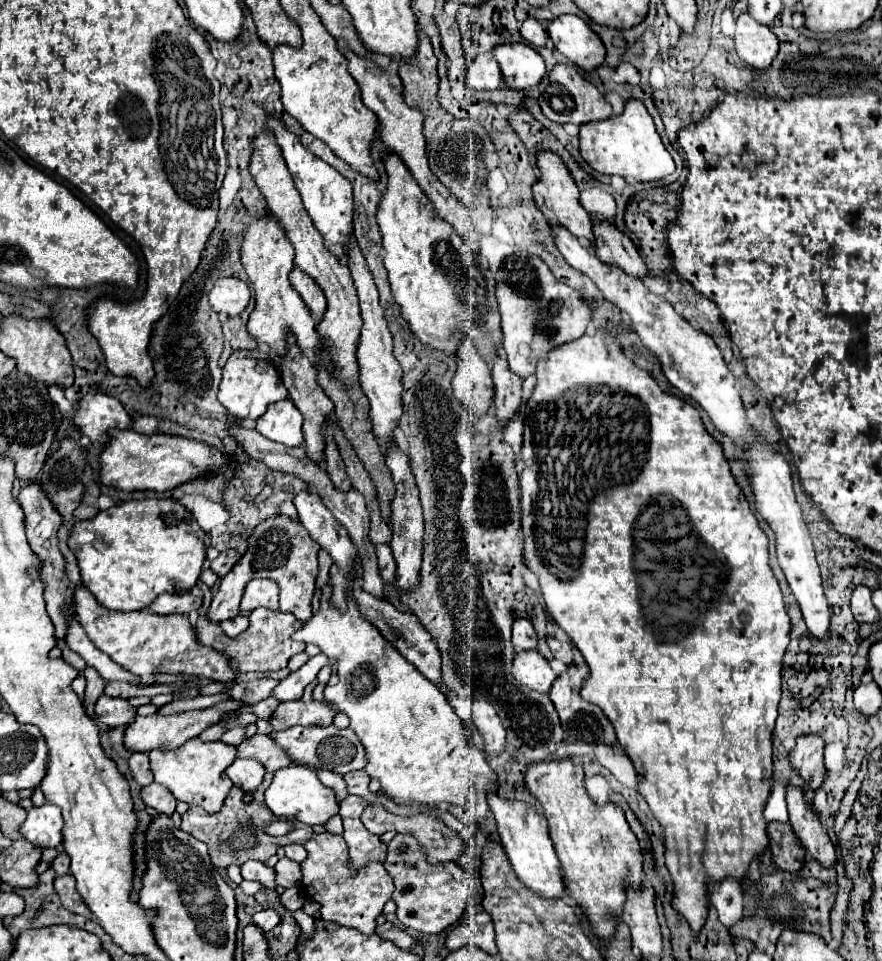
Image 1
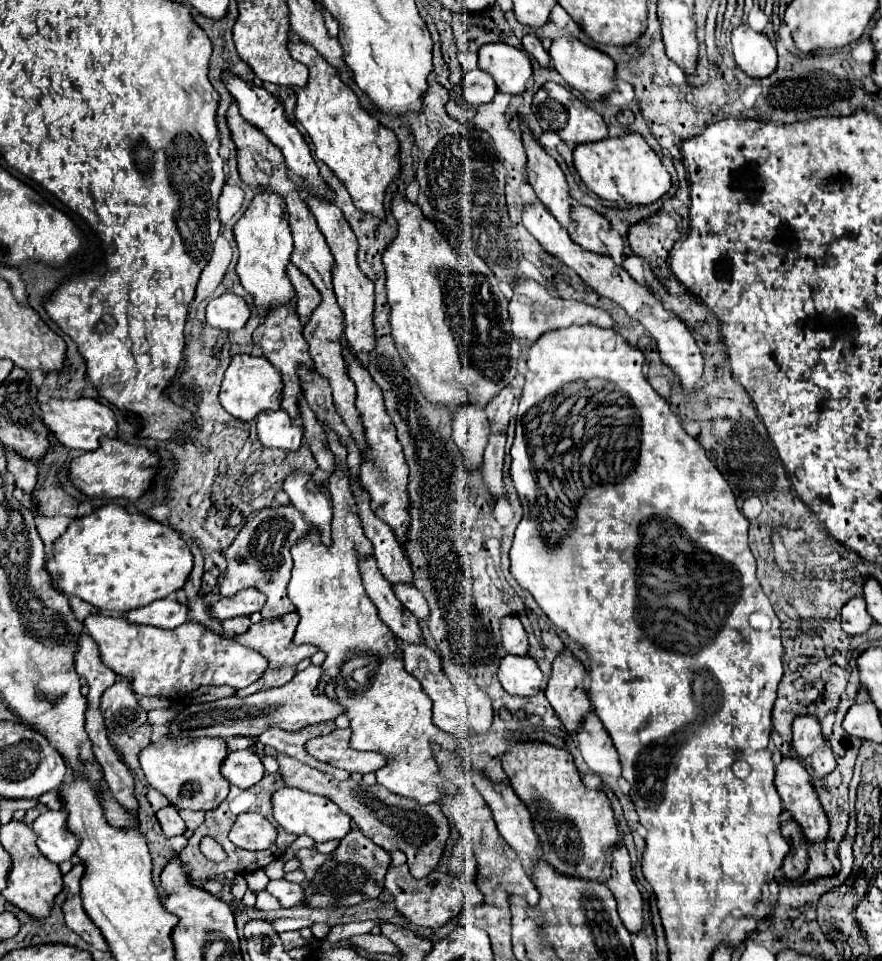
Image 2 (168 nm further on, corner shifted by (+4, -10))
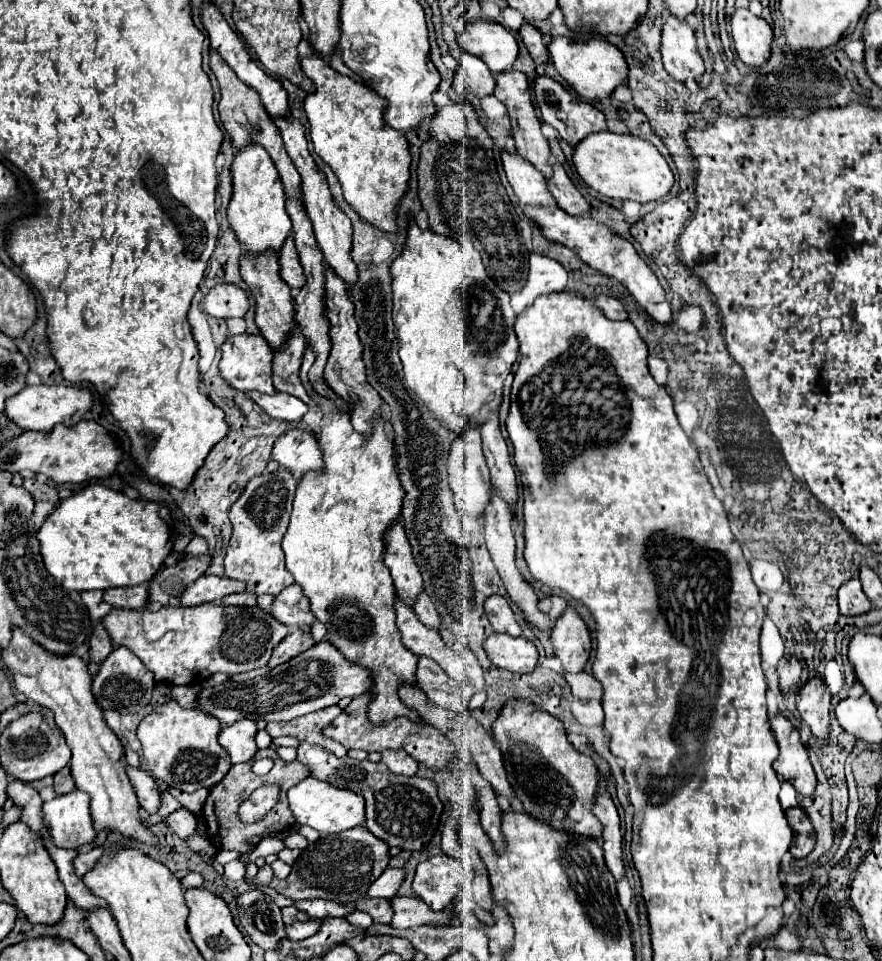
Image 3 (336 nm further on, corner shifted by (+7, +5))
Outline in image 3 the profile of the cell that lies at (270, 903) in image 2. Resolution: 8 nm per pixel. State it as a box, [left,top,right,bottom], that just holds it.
[257,829,393,923]

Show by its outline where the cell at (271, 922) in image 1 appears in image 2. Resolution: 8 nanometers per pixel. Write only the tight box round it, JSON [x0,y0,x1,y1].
[270,920,312,934]

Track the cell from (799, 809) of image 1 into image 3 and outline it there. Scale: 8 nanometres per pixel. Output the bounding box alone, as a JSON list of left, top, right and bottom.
[771,713,817,795]

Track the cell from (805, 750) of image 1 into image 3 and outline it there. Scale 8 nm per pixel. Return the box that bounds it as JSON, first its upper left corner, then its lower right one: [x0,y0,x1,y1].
[797,677,831,741]

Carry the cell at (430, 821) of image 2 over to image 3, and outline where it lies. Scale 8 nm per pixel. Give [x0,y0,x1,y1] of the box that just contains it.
[297,743,443,851]

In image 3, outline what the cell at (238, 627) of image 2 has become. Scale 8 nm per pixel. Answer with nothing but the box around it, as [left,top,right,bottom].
[221,591,255,607]

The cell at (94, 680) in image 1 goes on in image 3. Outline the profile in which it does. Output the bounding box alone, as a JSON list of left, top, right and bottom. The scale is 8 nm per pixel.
[127,767,161,815]

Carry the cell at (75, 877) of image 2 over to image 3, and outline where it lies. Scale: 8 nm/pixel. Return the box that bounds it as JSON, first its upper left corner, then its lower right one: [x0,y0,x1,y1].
[75,847,103,875]

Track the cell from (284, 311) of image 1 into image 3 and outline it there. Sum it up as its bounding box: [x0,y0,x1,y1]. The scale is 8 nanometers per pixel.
[227,143,291,253]

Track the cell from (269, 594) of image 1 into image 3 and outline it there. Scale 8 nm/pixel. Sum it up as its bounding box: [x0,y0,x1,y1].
[181,575,245,607]

